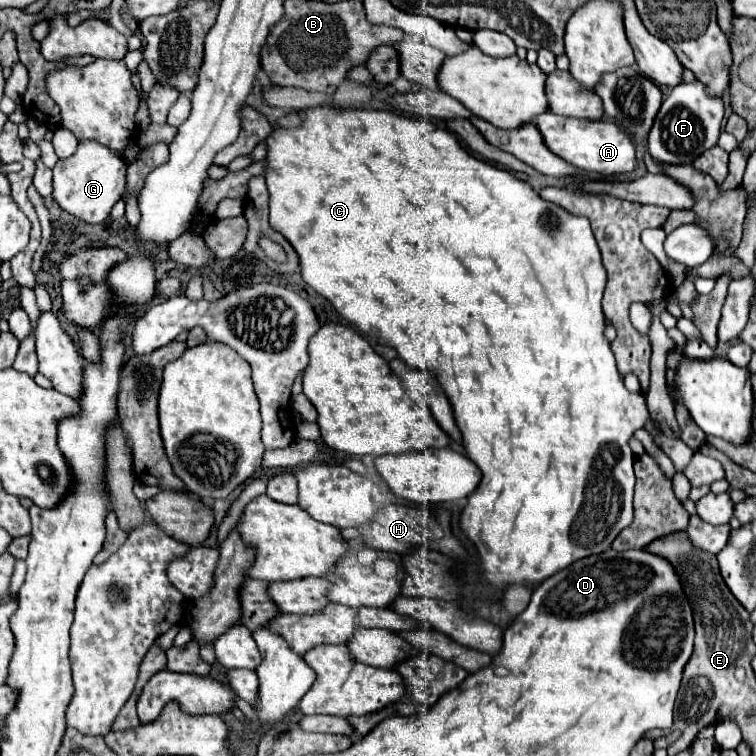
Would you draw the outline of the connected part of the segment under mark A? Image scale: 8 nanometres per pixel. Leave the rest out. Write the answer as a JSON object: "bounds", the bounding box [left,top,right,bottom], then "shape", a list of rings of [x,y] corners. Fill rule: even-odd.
{"bounds":[535,111,635,177],"shape":[[[547,111],[535,117],[535,127],[541,131],[549,151],[583,171],[595,171],[603,177],[613,177],[619,173],[629,173],[635,167],[635,145],[615,123],[557,117],[555,113]]]}

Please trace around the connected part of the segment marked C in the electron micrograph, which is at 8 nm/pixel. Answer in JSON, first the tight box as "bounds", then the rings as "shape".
{"bounds":[265,107,649,593],"shape":[[[331,107],[305,109],[303,127],[275,129],[269,135],[267,145],[265,179],[269,189],[269,221],[299,253],[303,281],[329,299],[337,313],[361,333],[381,345],[393,347],[409,367],[429,371],[453,407],[465,455],[473,459],[483,473],[481,485],[469,495],[469,503],[461,511],[459,527],[481,557],[479,575],[487,583],[487,589],[493,593],[501,593],[511,585],[535,589],[547,577],[569,567],[573,561],[609,549],[615,537],[633,523],[635,455],[629,449],[629,439],[639,427],[643,427],[649,411],[645,397],[627,391],[623,385],[611,343],[605,337],[605,315],[601,309],[605,283],[603,265],[589,219],[559,209],[559,205],[541,199],[525,181],[469,155],[451,131],[441,129],[427,119],[409,119],[393,111],[335,111]]]}

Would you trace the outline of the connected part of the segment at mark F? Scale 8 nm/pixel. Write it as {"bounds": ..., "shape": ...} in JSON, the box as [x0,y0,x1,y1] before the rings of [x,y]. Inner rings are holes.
{"bounds":[649,81,723,165],"shape":[[[701,81],[675,85],[671,95],[663,101],[663,105],[655,117],[653,129],[649,133],[651,157],[659,163],[671,163],[671,165],[691,163],[703,151],[717,145],[721,119],[723,119],[723,99],[709,97],[709,93],[705,93],[705,85],[701,85]]]}

